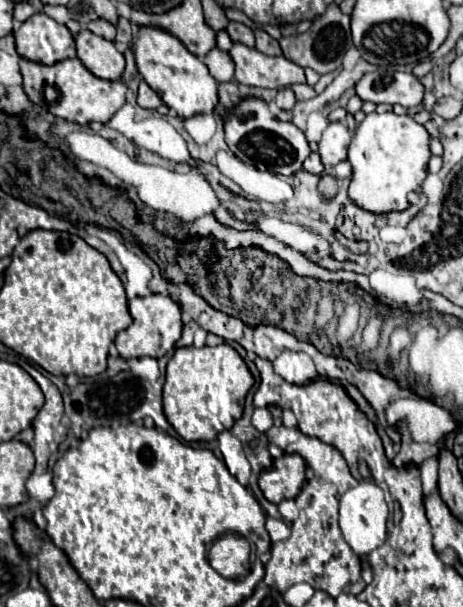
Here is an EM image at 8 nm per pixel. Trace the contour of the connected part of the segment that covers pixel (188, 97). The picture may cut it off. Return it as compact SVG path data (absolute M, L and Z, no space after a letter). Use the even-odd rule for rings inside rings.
M139 27L137 41L133 43L133 55L137 71L149 83L149 87L159 93L163 103L177 111L179 117L187 119L197 113L213 113L219 101L217 81L211 77L207 65L189 53L175 35L169 35L169 31L161 31L159 27Z

